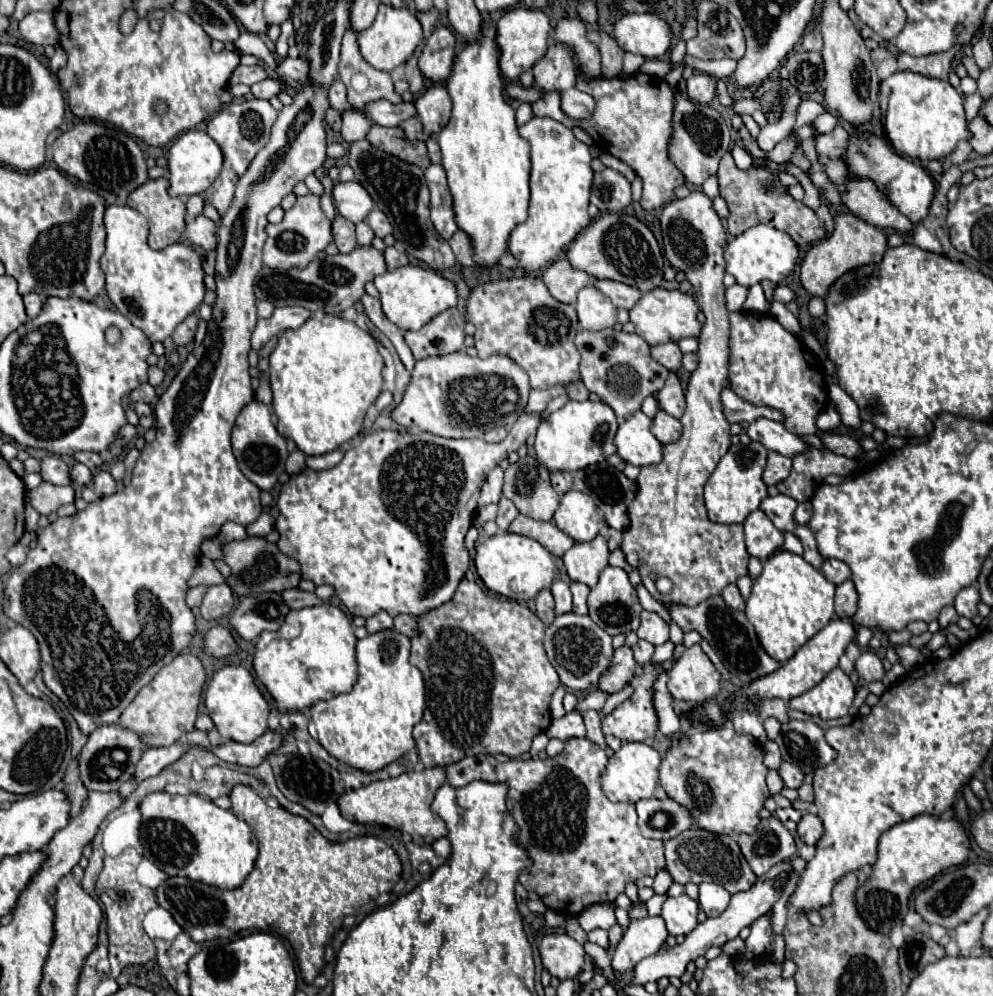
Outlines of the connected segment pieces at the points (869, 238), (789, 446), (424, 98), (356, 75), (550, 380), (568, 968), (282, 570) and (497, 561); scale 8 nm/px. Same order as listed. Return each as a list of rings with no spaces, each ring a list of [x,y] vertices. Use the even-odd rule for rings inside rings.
[[[838,213],[834,217],[834,233],[812,245],[812,249],[806,253],[802,265],[800,265],[800,283],[802,287],[812,295],[812,297],[820,297],[824,299],[828,289],[834,285],[836,279],[840,279],[846,271],[862,267],[862,265],[870,265],[870,263],[880,263],[882,255],[886,251],[886,235],[882,229],[872,227],[868,223],[864,223],[862,219],[854,217],[852,213]]]
[[[764,417],[756,419],[756,423],[750,423],[746,433],[752,441],[762,443],[768,451],[776,451],[786,457],[796,457],[808,449],[806,441],[802,437],[786,431],[782,423],[770,421]]]
[[[436,85],[436,87],[430,87],[426,93],[418,95],[414,101],[414,107],[416,107],[416,119],[420,119],[424,133],[438,135],[450,119],[452,101],[446,87]]]
[[[352,29],[346,31],[344,41],[342,41],[338,75],[340,75],[340,81],[348,89],[349,103],[356,108],[378,99],[385,99],[392,103],[402,101],[402,97],[394,91],[390,73],[376,71],[374,67],[364,63],[358,51],[356,35],[352,35]]]
[[[520,277],[508,281],[492,281],[472,289],[468,297],[468,321],[476,327],[474,341],[478,357],[496,353],[508,355],[524,367],[534,389],[548,389],[558,383],[574,383],[568,387],[568,397],[586,401],[588,389],[580,383],[578,363],[580,353],[574,345],[578,331],[576,309],[566,303],[556,303],[540,277]]]
[[[566,933],[544,935],[540,955],[550,975],[558,979],[576,979],[584,965],[584,947]]]
[[[246,537],[242,541],[226,543],[222,547],[222,553],[224,553],[226,565],[230,567],[230,577],[226,577],[226,583],[240,597],[260,595],[260,593],[268,593],[268,591],[282,593],[286,589],[298,587],[302,581],[300,563],[292,557],[286,557],[276,547],[276,543],[270,543],[264,537]]]
[[[496,533],[486,541],[478,543],[474,563],[480,579],[490,591],[510,597],[514,601],[534,599],[540,589],[550,587],[556,569],[554,557],[538,541],[516,533]]]

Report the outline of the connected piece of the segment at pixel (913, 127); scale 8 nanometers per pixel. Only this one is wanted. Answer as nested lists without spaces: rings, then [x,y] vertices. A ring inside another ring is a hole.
[[[898,71],[882,85],[882,99],[886,99],[884,129],[892,147],[912,159],[928,163],[932,159],[948,157],[960,141],[972,137],[966,117],[964,117],[964,99],[948,83],[940,79],[930,79],[910,71]]]

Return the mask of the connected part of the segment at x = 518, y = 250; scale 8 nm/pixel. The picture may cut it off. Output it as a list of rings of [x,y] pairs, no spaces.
[[[532,117],[518,127],[520,135],[530,141],[530,209],[528,219],[510,235],[508,251],[520,261],[526,271],[538,271],[554,263],[568,243],[588,227],[588,199],[592,189],[592,153],[590,147],[574,137],[562,123],[550,117]]]

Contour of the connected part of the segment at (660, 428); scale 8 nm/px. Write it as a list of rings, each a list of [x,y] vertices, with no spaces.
[[[658,411],[654,415],[654,423],[652,423],[652,433],[654,437],[660,441],[660,443],[674,443],[676,439],[680,439],[680,431],[682,431],[682,425],[678,419],[670,417],[666,411]]]

